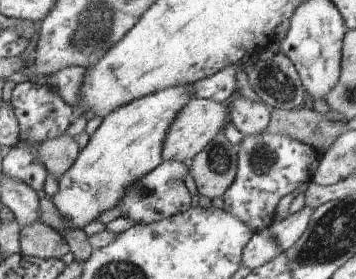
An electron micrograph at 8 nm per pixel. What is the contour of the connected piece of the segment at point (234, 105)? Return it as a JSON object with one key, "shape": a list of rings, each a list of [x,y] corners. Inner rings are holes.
{"shape":[[[236,94],[229,102],[229,120],[244,137],[265,133],[271,122],[271,107]]]}

